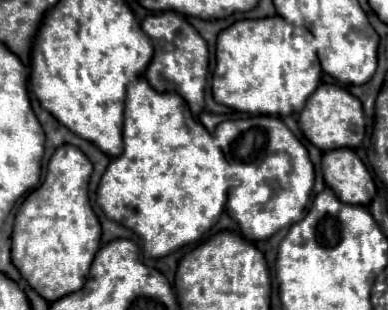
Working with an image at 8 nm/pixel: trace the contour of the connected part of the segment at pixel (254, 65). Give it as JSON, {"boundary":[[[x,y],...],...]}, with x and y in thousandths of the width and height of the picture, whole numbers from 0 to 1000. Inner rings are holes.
{"boundary":[[[724,52],[662,58],[662,65],[611,65],[559,116],[559,213],[549,232],[549,316],[611,361],[637,368],[688,368],[735,381],[745,368],[771,368],[786,323],[827,265],[827,206],[807,148],[807,110],[781,84],[755,84]]]}

